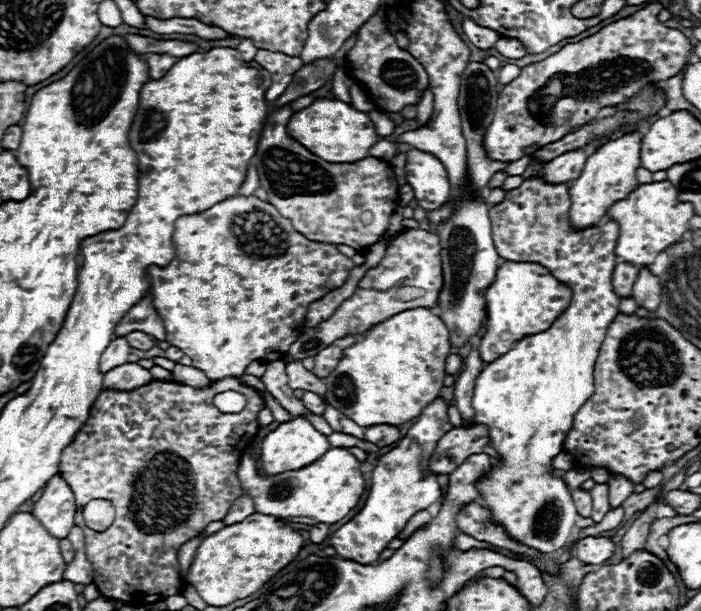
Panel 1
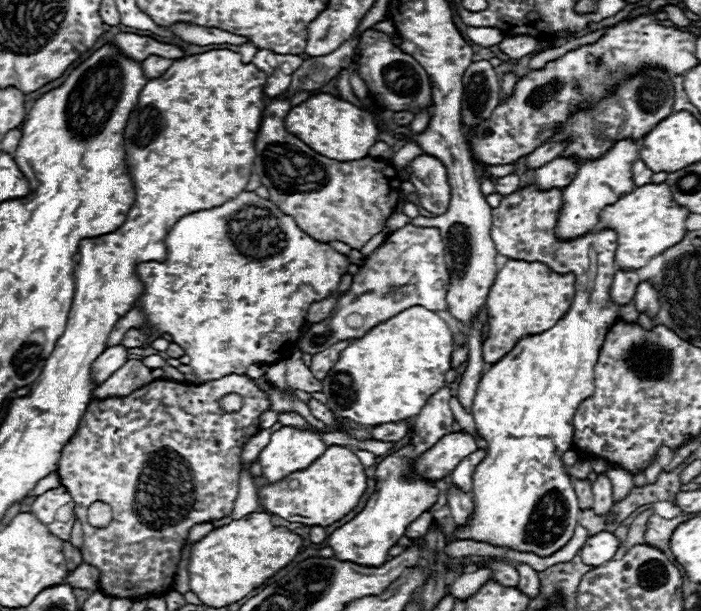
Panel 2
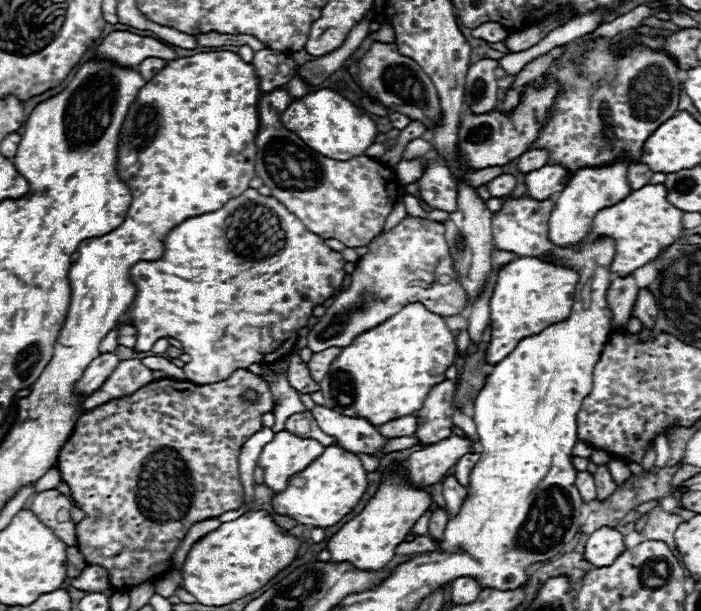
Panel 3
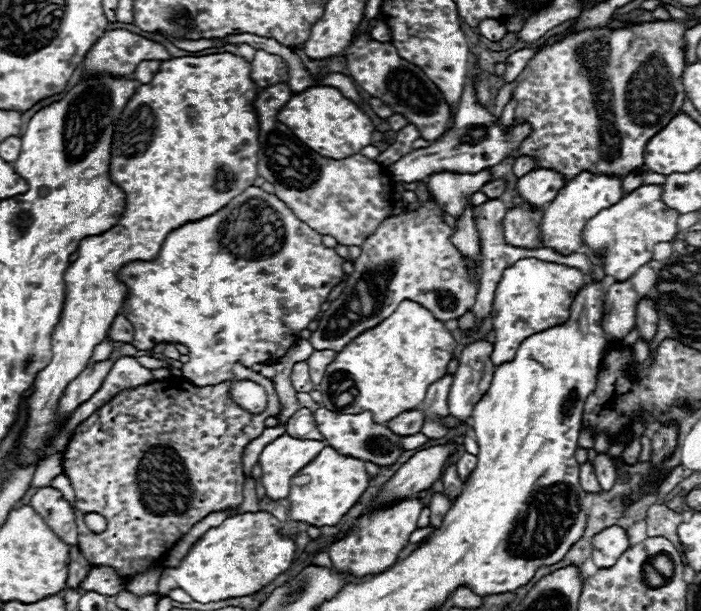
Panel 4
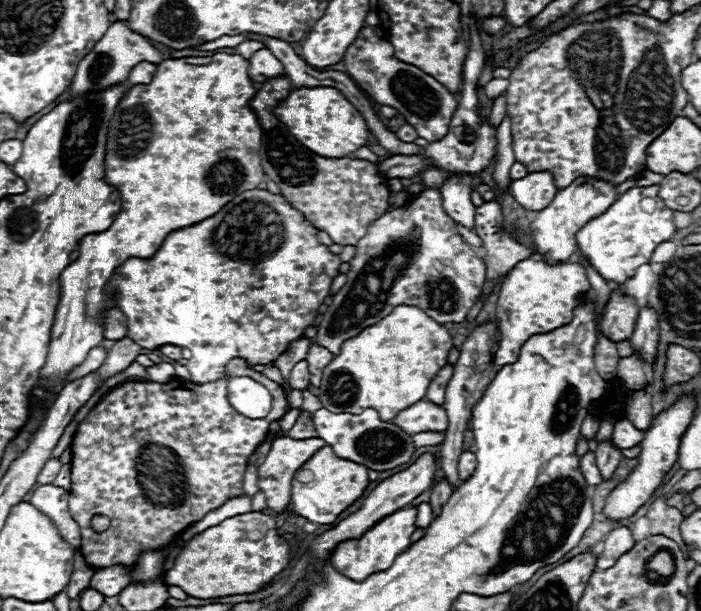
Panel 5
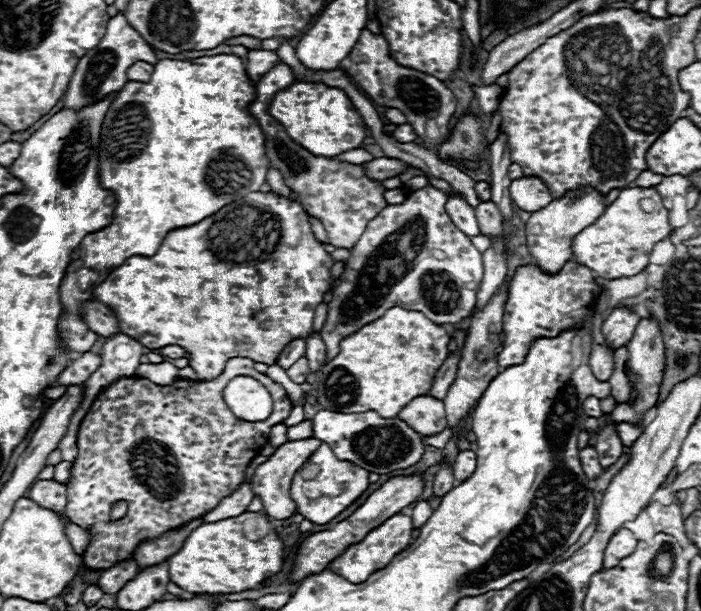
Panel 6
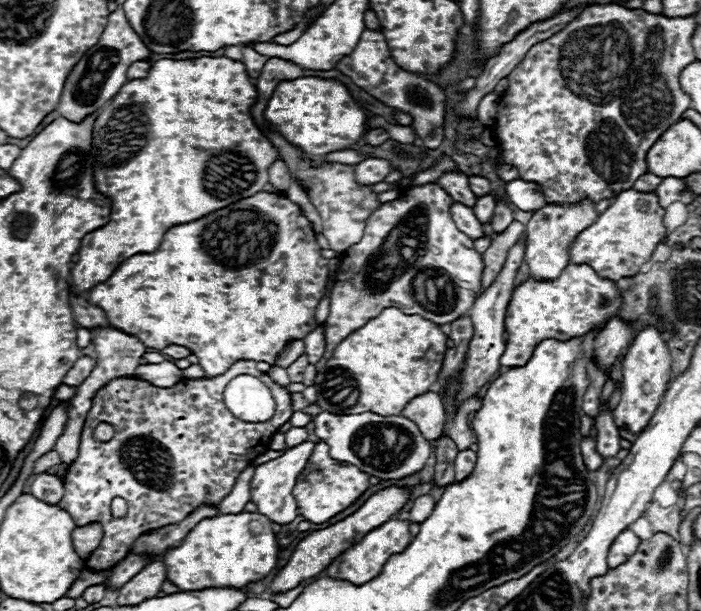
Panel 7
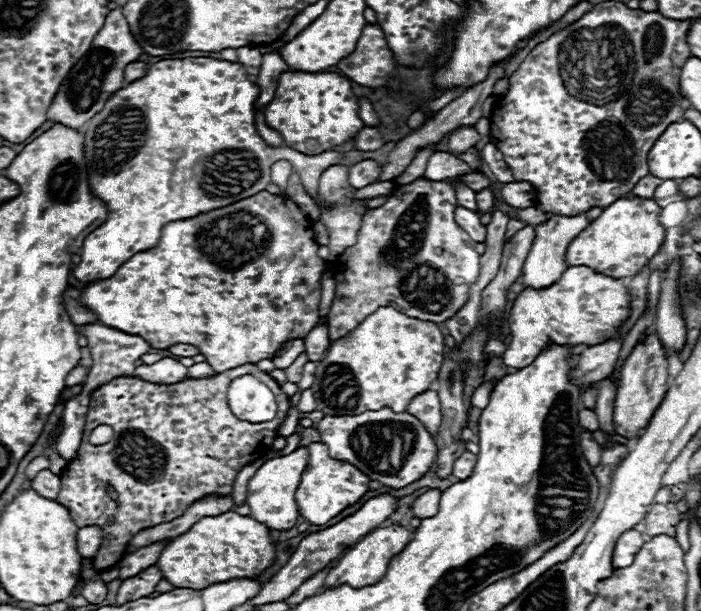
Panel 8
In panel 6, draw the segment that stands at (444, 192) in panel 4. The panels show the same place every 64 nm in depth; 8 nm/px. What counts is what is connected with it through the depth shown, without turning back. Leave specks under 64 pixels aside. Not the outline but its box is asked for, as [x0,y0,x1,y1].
[446,196,480,236]

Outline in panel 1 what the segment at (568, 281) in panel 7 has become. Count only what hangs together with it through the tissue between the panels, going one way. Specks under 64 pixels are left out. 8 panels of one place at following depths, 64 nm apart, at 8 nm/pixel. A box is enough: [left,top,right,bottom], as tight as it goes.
[480,260,572,362]

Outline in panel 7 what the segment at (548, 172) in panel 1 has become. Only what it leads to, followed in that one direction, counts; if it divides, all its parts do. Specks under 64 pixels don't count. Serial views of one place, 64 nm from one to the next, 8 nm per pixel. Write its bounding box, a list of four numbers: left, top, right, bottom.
[506,180,546,212]

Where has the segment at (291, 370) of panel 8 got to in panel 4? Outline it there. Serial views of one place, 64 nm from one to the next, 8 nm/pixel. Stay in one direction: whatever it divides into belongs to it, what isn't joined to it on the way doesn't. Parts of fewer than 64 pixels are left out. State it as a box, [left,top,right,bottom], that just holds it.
[292,362,316,392]

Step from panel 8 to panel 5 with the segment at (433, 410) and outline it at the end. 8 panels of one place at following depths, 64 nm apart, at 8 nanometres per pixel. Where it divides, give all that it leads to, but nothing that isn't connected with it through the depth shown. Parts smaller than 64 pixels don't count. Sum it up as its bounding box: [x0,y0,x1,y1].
[392,400,448,434]

